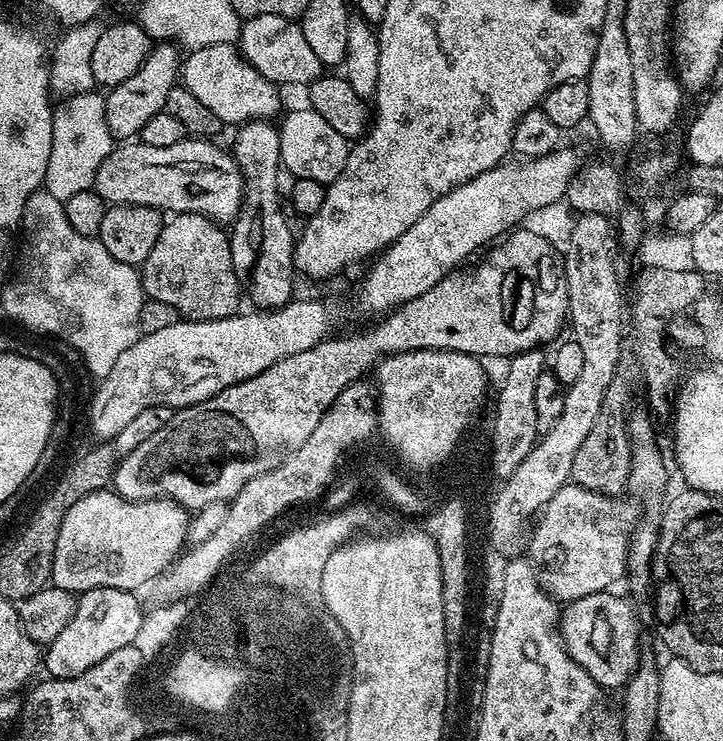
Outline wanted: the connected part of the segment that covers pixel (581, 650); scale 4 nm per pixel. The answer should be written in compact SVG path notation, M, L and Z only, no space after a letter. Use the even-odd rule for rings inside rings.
M615 591L586 594L586 598L567 601L558 621L558 635L564 649L594 678L601 689L623 689L632 677L640 657L640 620L628 600L615 596Z

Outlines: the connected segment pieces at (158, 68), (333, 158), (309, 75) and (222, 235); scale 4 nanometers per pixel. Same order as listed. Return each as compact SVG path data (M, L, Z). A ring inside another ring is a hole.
M160 42L148 53L142 66L134 74L130 74L130 78L126 78L126 82L118 82L118 86L107 89L104 96L106 126L110 126L113 137L124 142L139 137L142 126L146 126L146 122L150 122L154 114L167 109L170 90L177 87L181 68L181 49L175 43Z
M311 106L303 107L298 109L297 112L290 113L284 121L279 121L280 163L287 175L289 172L289 177L298 180L314 178L314 182L327 186L334 182L334 178L338 178L342 174L350 144L349 141L342 138L342 134L338 134L338 130L334 130L334 126L330 126L330 122L326 122L326 118L322 118L322 114L315 112Z
M262 14L243 21L238 41L238 51L258 74L262 74L273 84L301 84L307 86L317 80L325 71L326 65L314 54L313 48L302 35L296 20L287 20L278 14Z
M175 213L165 223L162 234L158 234L158 242L154 242L150 254L139 269L139 274L144 284L145 297L170 306L175 310L177 317L185 320L221 320L227 316L235 316L241 311L242 285L234 270L229 233L216 221L202 214Z

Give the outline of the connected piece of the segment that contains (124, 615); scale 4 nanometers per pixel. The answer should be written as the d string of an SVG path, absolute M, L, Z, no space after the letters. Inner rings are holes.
M95 588L79 593L74 618L66 622L66 630L54 638L52 644L47 645L42 656L42 668L49 677L61 680L62 678L74 678L78 674L86 674L90 666L102 662L106 654L114 654L114 650L122 650L122 646L132 644L138 634L139 627L142 626L143 610L142 600L139 599L135 591L126 588Z

